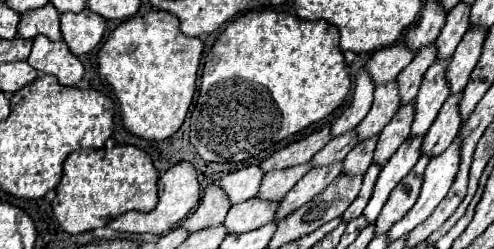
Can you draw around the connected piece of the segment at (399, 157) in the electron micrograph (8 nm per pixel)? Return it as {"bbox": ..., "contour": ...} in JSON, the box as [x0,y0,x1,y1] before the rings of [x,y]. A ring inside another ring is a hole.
{"bbox":[364,137,422,225],"contour":[[[408,137],[406,143],[402,143],[400,149],[392,155],[392,159],[382,167],[380,177],[374,185],[374,193],[364,209],[364,217],[368,219],[370,225],[376,221],[390,191],[400,183],[400,179],[404,179],[410,173],[410,169],[420,159],[420,145],[422,145],[422,137]]]}

